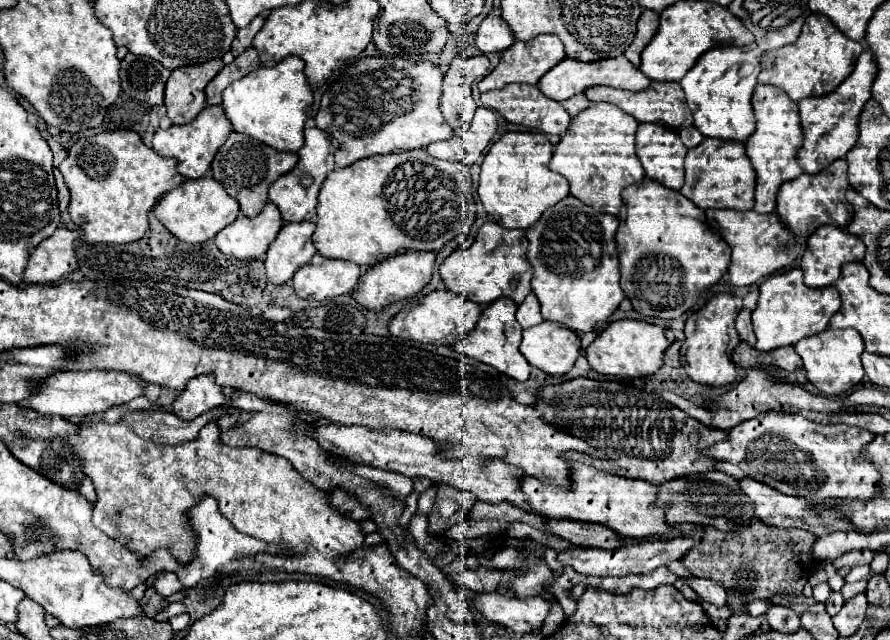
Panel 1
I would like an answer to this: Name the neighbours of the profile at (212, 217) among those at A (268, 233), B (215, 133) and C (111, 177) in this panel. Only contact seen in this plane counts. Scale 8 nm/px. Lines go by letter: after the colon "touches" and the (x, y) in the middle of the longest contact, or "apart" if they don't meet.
A: touches (226, 226)
B: touches (196, 178)
C: touches (167, 192)

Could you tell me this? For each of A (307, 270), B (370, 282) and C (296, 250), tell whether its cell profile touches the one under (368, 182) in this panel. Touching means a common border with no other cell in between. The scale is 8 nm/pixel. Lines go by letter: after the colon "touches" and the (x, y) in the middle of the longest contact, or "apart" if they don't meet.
A: touches (340, 259)
B: touches (398, 254)
C: touches (312, 237)

